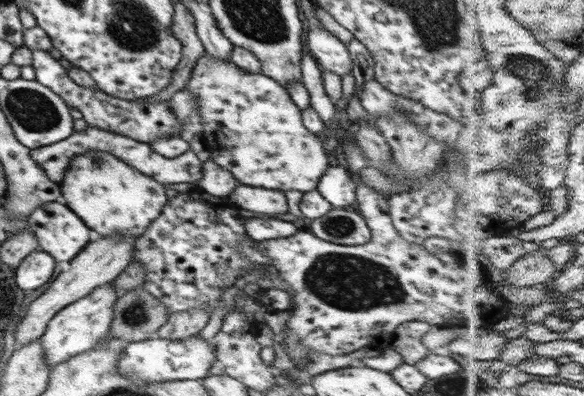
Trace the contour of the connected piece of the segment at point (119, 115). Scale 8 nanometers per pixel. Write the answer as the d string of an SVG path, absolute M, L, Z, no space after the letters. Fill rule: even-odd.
M32 49L31 66L35 71L35 80L49 87L59 95L69 108L78 109L82 112L87 125L106 132L130 137L140 143L149 144L158 137L171 137L171 135L182 135L181 128L176 117L171 113L170 101L156 101L156 103L144 103L143 100L128 101L112 97L100 89L94 87L82 87L75 84L68 77L67 70L50 56L49 52L42 49Z

